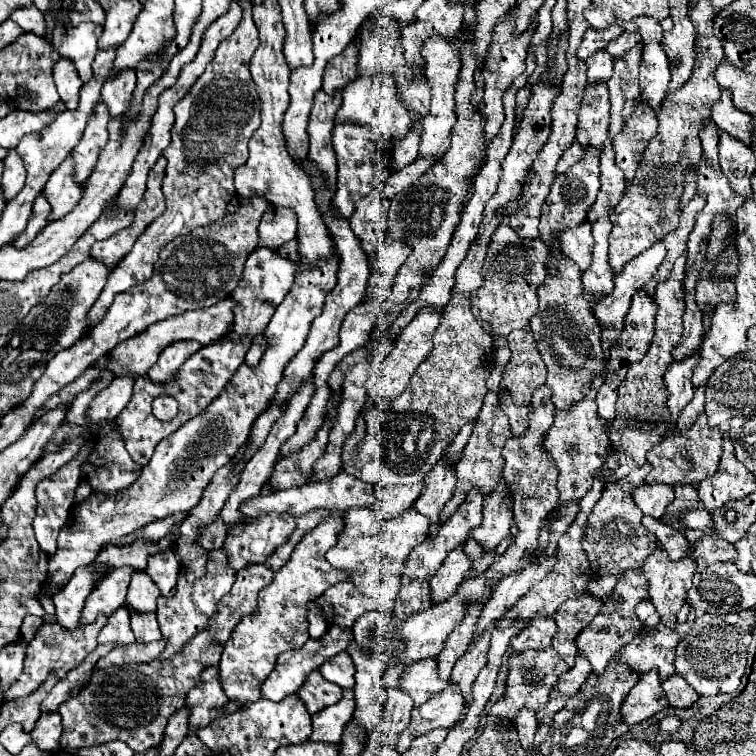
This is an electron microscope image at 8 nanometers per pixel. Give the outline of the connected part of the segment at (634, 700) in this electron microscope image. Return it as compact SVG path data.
M655 670L643 674L639 682L631 688L627 698L621 704L621 722L629 728L647 720L649 716L665 710L669 704L665 702L665 694L661 690L661 682Z

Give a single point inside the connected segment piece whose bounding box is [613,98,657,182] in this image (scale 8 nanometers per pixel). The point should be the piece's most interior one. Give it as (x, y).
(629, 145)

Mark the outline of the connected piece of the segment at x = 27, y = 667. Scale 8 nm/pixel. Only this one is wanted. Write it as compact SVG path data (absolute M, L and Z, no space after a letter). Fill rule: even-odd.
M101 614L95 622L77 626L75 630L67 630L61 624L57 624L57 622L55 624L43 624L37 630L37 634L31 640L31 644L27 646L21 678L17 678L17 682L13 686L9 686L9 690L3 694L3 700L13 700L13 698L21 698L25 694L31 694L33 690L37 690L37 686L41 682L45 682L45 678L49 674L57 674L59 678L65 678L65 674L69 670L77 668L97 648L97 634L105 626L105 622L107 622L107 618Z

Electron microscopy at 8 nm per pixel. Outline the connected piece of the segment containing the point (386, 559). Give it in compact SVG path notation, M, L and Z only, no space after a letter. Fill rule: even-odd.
M371 508L351 510L345 516L345 528L339 534L337 544L325 554L325 558L331 566L347 572L349 582L353 582L355 588L359 588L359 592L375 600L391 602L395 600L399 590L403 562L409 556L409 552L427 538L427 528L429 518L425 518L413 508L407 508L391 520L381 520Z

